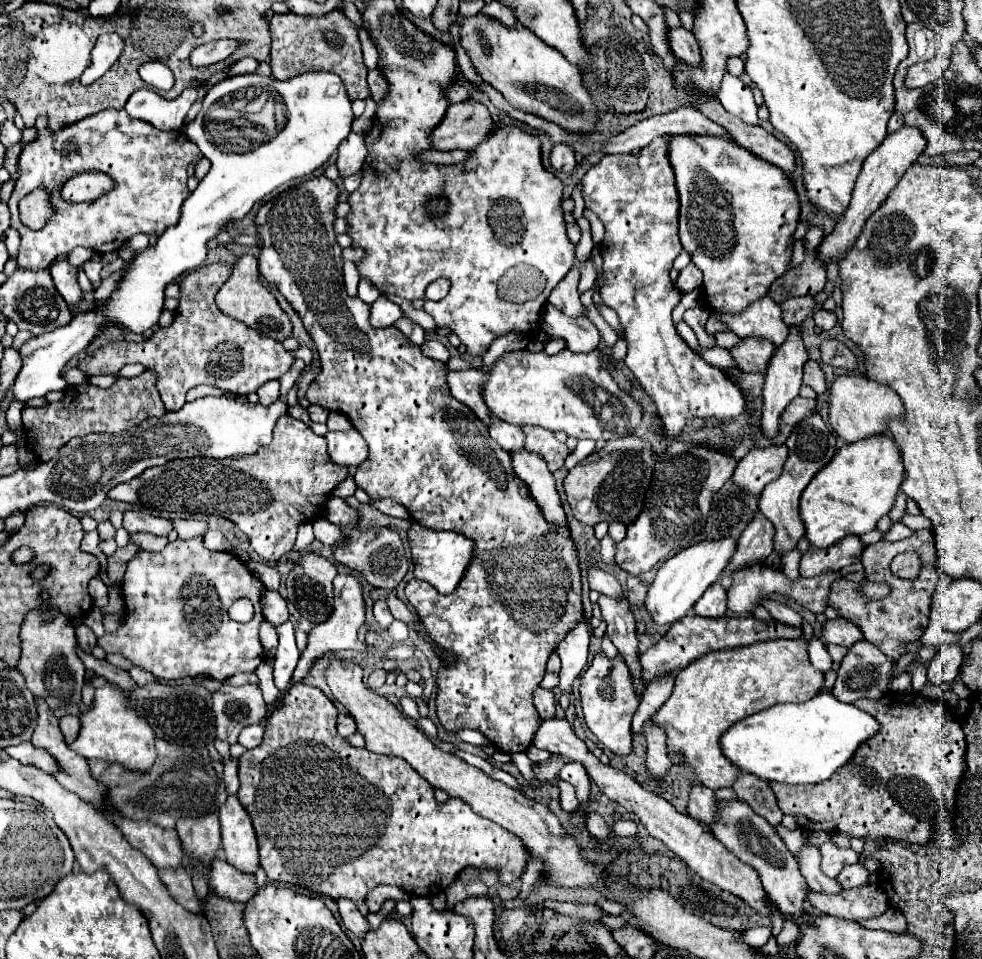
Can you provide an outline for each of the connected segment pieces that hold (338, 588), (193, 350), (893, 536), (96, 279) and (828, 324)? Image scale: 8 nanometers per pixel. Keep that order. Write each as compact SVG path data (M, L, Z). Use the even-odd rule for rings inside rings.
M352 572L352 574L346 574L346 576L336 576L336 580L334 580L334 614L328 618L328 622L324 622L320 626L314 626L310 630L308 646L300 656L300 662L296 666L296 672L294 672L290 684L300 682L306 676L306 672L310 670L310 666L314 664L314 660L318 656L330 652L330 650L352 648L352 650L358 650L358 652L368 652L368 646L358 640L358 630L365 622L365 610L364 594L362 594L362 584L360 584L358 574Z
M224 262L200 266L188 272L180 282L180 300L174 314L174 322L154 332L150 340L142 342L110 342L106 348L96 350L90 356L80 358L78 370L86 376L112 374L118 376L126 364L140 362L146 370L156 374L156 388L166 410L178 410L184 406L186 392L198 384L218 386L228 392L250 394L260 384L282 378L294 364L292 352L280 342L260 336L244 322L234 320L220 312L214 302L220 286L230 278L232 266Z
M898 522L898 524L894 524L892 528L890 528L890 532L884 536L884 540L888 540L888 542L894 542L894 540L902 540L902 538L910 538L914 534L914 530L910 530L906 524L902 524L902 522Z
M88 260L88 262L84 262L84 266L82 266L84 274L92 280L94 286L100 284L100 272L102 272L102 268L104 268L104 262L102 262L102 260Z
M820 308L818 312L814 312L814 322L820 330L830 330L830 328L836 326L836 314Z

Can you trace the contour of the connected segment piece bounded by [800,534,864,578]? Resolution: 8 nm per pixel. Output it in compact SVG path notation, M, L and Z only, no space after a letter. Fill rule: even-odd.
M844 536L844 540L836 542L832 548L810 548L808 552L804 552L802 560L800 560L800 576L810 578L810 576L818 576L826 570L842 570L846 566L852 566L856 562L860 562L864 544L860 542L858 536Z

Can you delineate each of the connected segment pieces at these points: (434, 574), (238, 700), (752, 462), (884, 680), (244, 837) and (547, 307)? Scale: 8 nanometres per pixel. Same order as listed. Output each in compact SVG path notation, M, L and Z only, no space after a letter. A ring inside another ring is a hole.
M414 522L408 530L408 544L410 544L412 560L416 564L414 576L418 580L430 582L442 594L450 594L456 588L460 576L464 574L464 568L468 568L468 560L472 558L472 540L468 540L466 536L450 530L430 530Z
M254 684L222 686L214 696L216 736L234 744L242 728L258 724L268 716L268 706L262 700L262 692Z
M786 446L770 448L752 448L736 466L734 482L746 492L760 496L766 484L776 480L782 474L784 462L788 458Z
M862 640L854 644L842 658L840 668L848 668L848 702L858 698L880 698L888 692L892 660L888 660L874 644Z
M228 796L220 806L220 824L226 862L242 872L254 874L260 866L256 832L238 796Z
M544 304L540 312L540 328L550 336L564 338L572 352L592 352L600 344L600 332L588 318L570 318L552 304Z

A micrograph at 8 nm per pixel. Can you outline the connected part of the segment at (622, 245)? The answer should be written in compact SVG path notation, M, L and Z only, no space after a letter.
M668 136L654 138L638 154L606 154L580 180L582 198L604 224L606 236L600 244L604 258L604 284L600 298L620 316L628 340L626 366L656 402L666 434L676 436L688 418L716 416L736 418L744 410L744 398L728 376L700 360L676 332L672 310L680 294L672 290L668 272L680 254L678 240L678 196L668 164Z

